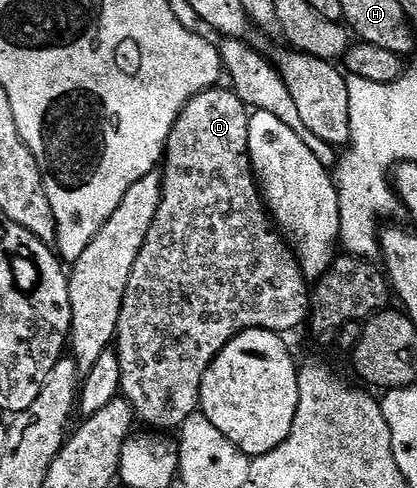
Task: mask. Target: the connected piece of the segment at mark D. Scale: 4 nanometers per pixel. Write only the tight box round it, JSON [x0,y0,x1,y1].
[114,88,310,431]

